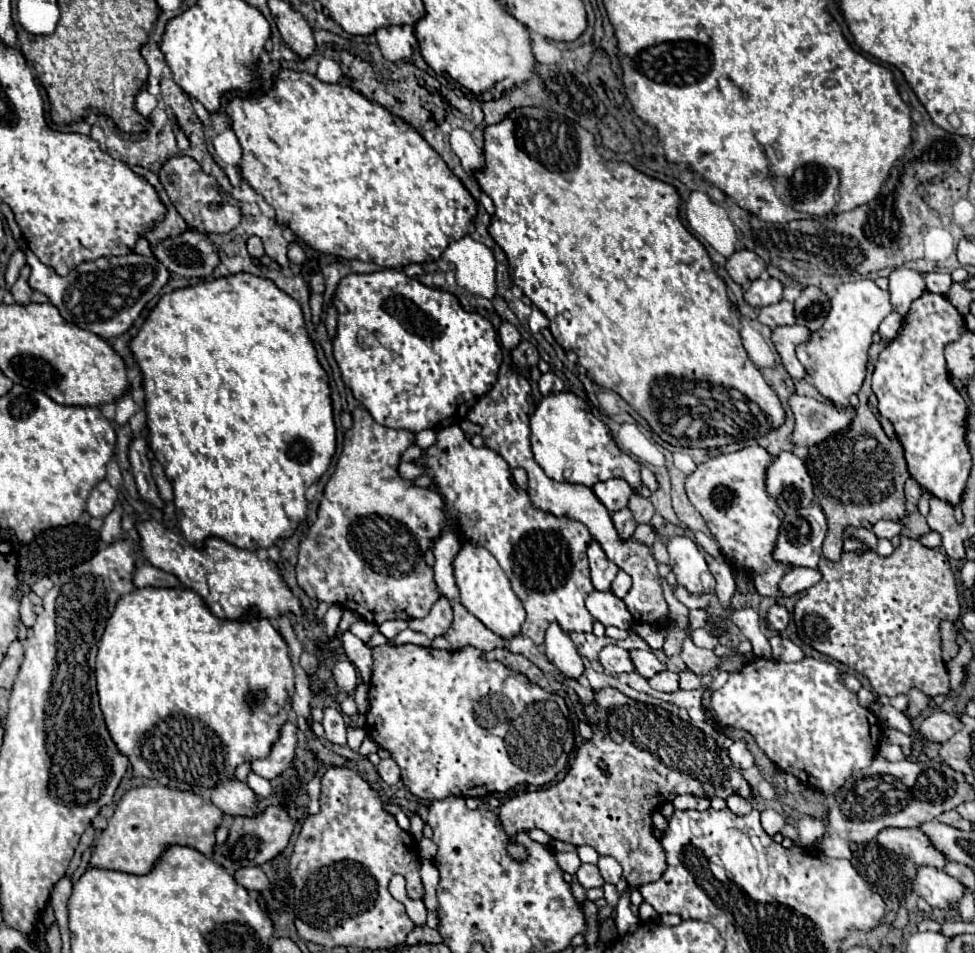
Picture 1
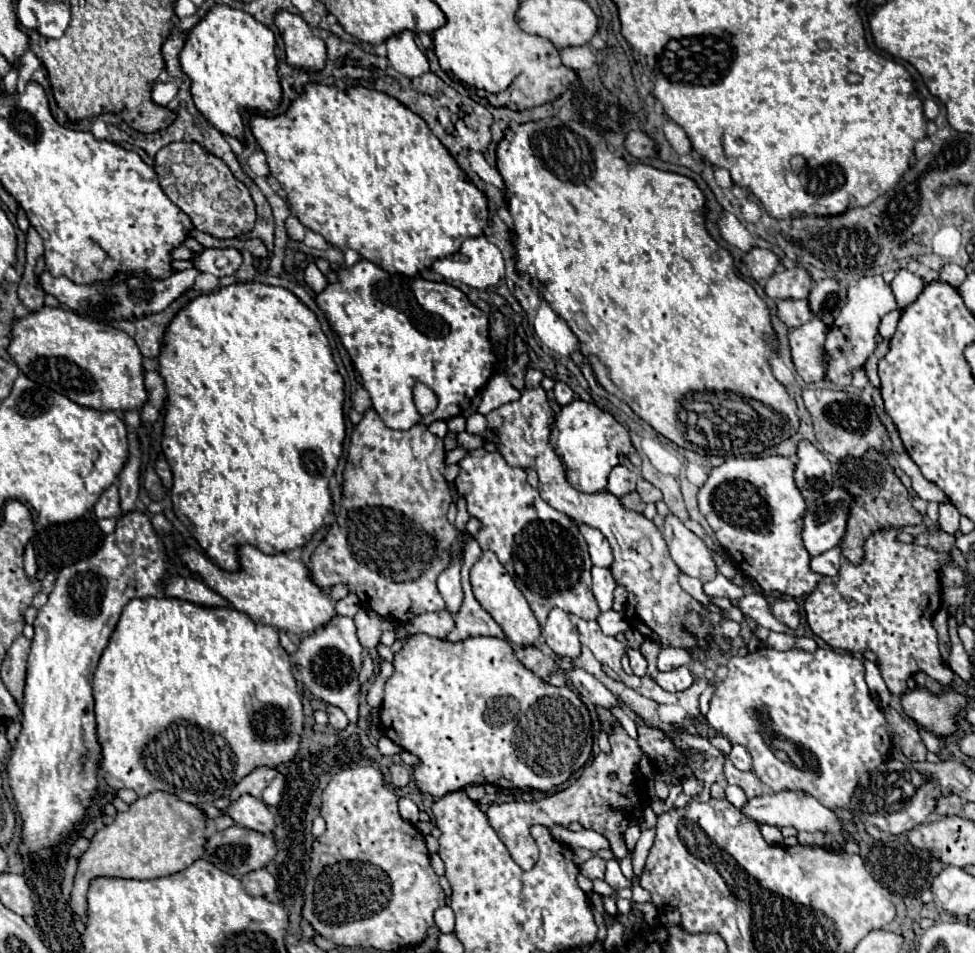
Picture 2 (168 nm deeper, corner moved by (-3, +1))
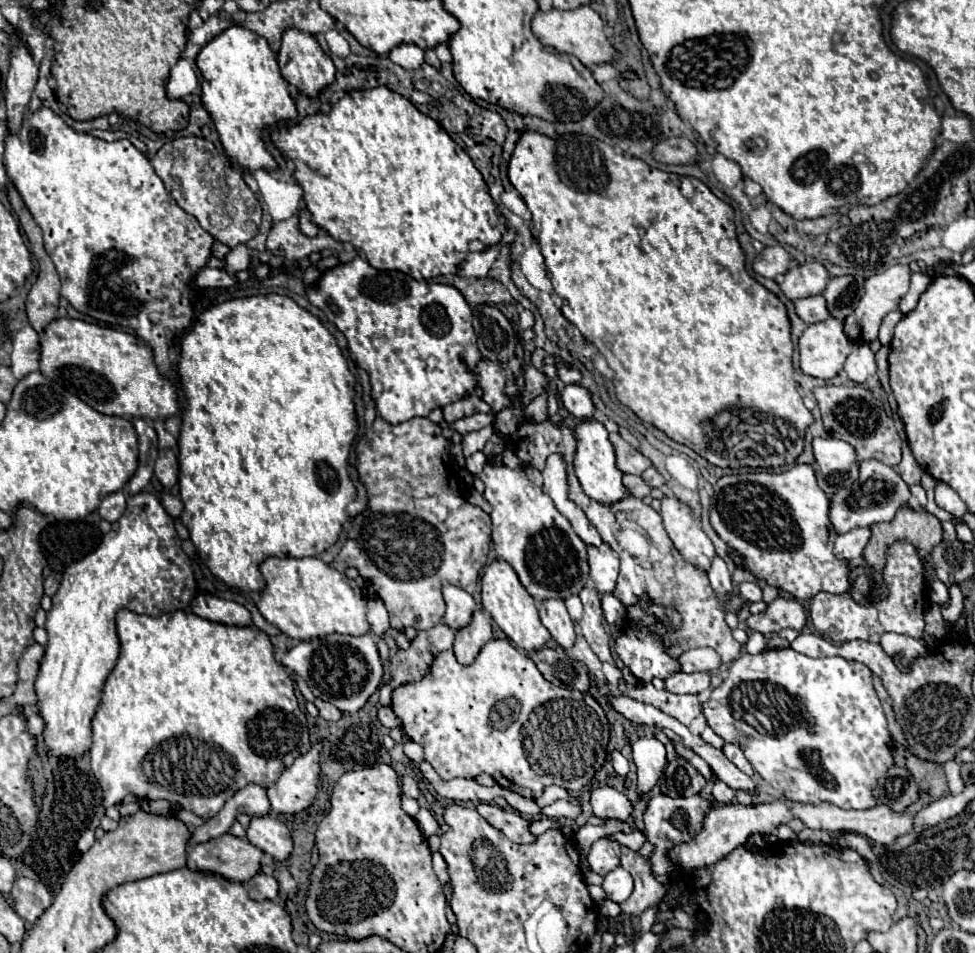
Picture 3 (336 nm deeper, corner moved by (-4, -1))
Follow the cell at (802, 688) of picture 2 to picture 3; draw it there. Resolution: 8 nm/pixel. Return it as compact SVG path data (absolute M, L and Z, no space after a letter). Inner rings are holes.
M767 649L757 655L743 653L739 659L731 663L729 675L725 677L723 685L715 687L709 695L709 701L703 703L703 715L709 723L709 727L729 743L737 743L747 761L753 765L753 769L779 793L785 797L799 801L799 803L811 803L811 805L821 805L821 803L833 803L841 809L871 809L877 805L877 799L873 799L873 787L877 787L877 779L885 777L887 769L893 767L893 753L891 753L891 735L887 729L887 719L881 707L881 701L877 699L877 693L871 683L871 671L863 663L857 661L847 661L843 657L821 657L813 659L807 655L801 655L793 649Z

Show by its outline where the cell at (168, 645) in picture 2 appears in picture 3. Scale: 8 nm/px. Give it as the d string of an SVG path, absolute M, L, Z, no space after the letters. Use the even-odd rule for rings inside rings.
M121 609L117 613L117 635L121 643L121 653L115 669L107 677L105 691L101 697L101 707L93 719L93 745L89 749L91 757L91 769L93 775L103 791L103 807L111 807L115 803L121 803L121 799L129 793L133 793L139 799L167 799L171 803L179 803L183 809L193 811L195 815L203 817L205 821L217 815L217 811L225 805L229 797L233 797L239 789L247 787L249 783L261 783L261 787L269 787L277 781L277 777L305 751L311 749L309 743L309 733L307 733L307 719L305 713L301 711L295 691L293 691L293 681L285 673L281 665L277 665L273 657L273 647L269 637L255 629L255 627L231 627L231 625L221 625L207 621L203 617L197 617L195 613L183 613L183 611L173 611L173 613L163 613L159 617L149 617L149 615L137 615L131 613L129 609Z

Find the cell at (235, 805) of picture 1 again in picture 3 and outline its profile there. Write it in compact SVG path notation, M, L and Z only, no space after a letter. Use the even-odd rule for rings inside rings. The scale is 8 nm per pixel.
M273 815L253 817L247 827L247 839L275 861L287 861L293 851L293 839L287 825Z

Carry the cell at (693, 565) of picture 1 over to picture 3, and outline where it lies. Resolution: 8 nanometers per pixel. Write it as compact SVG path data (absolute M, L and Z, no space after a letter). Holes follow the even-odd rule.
M665 495L661 499L661 505L663 505L661 517L673 545L691 565L709 571L711 561L715 557L715 549L711 539L703 533L701 525L695 521L689 505L685 505L673 495Z

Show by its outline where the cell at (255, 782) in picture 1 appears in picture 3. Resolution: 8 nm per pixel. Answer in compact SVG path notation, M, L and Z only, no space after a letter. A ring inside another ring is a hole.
M315 743L309 753L297 757L291 767L287 767L281 777L267 789L271 801L271 811L275 815L299 813L307 809L317 795L319 775L321 775L321 743Z

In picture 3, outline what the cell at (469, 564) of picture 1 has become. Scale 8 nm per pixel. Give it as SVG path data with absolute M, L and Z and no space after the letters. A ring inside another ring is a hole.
M497 559L485 567L485 573L481 577L481 597L483 597L483 609L493 617L493 621L499 625L499 629L517 647L531 653L531 651L537 651L543 645L547 645L547 641L551 639L549 631L545 629L545 625L539 619L533 597L525 591L525 587L517 579L517 573L513 571L513 567L507 561Z

